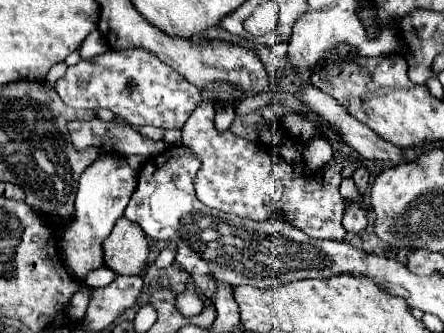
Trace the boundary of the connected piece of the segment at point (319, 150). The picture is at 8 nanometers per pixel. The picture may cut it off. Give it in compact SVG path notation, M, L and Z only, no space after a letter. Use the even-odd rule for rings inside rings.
M315 138L309 144L305 144L303 150L303 160L309 172L315 172L317 168L323 168L325 164L329 164L333 158L333 150L331 144L325 138Z

